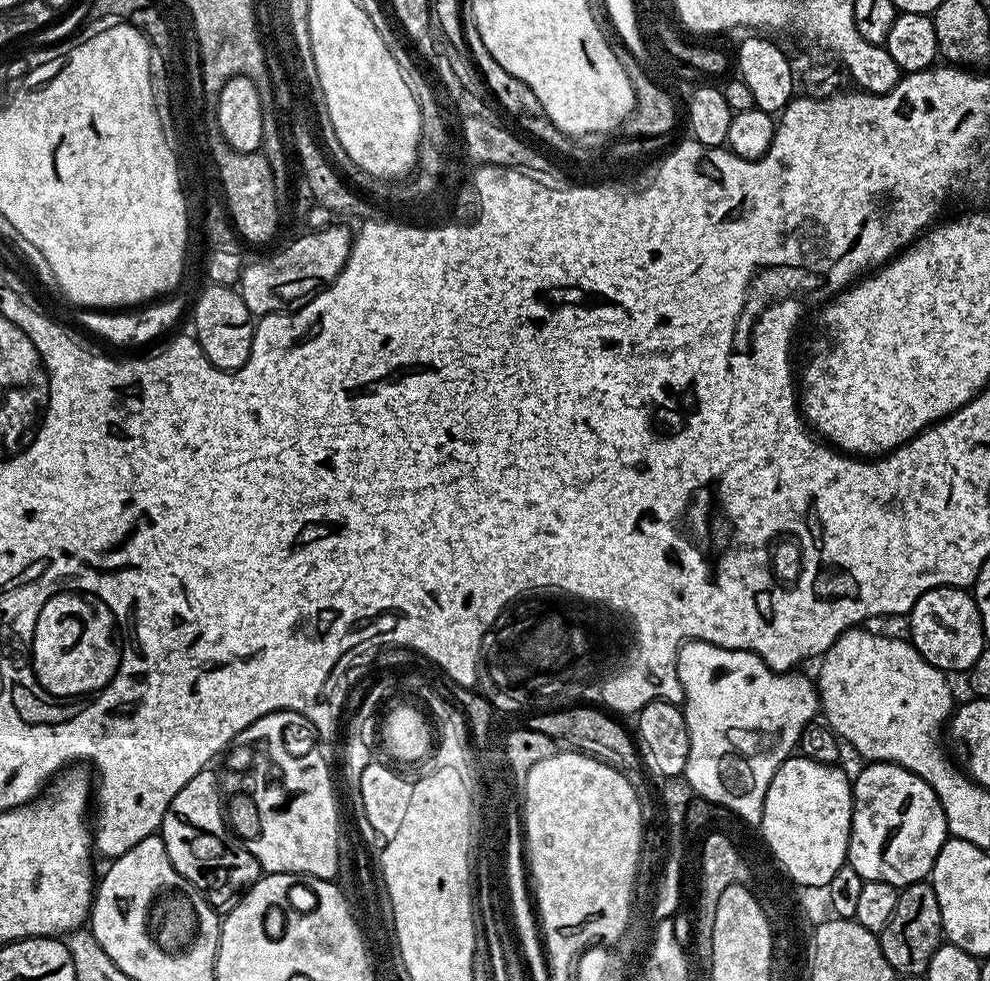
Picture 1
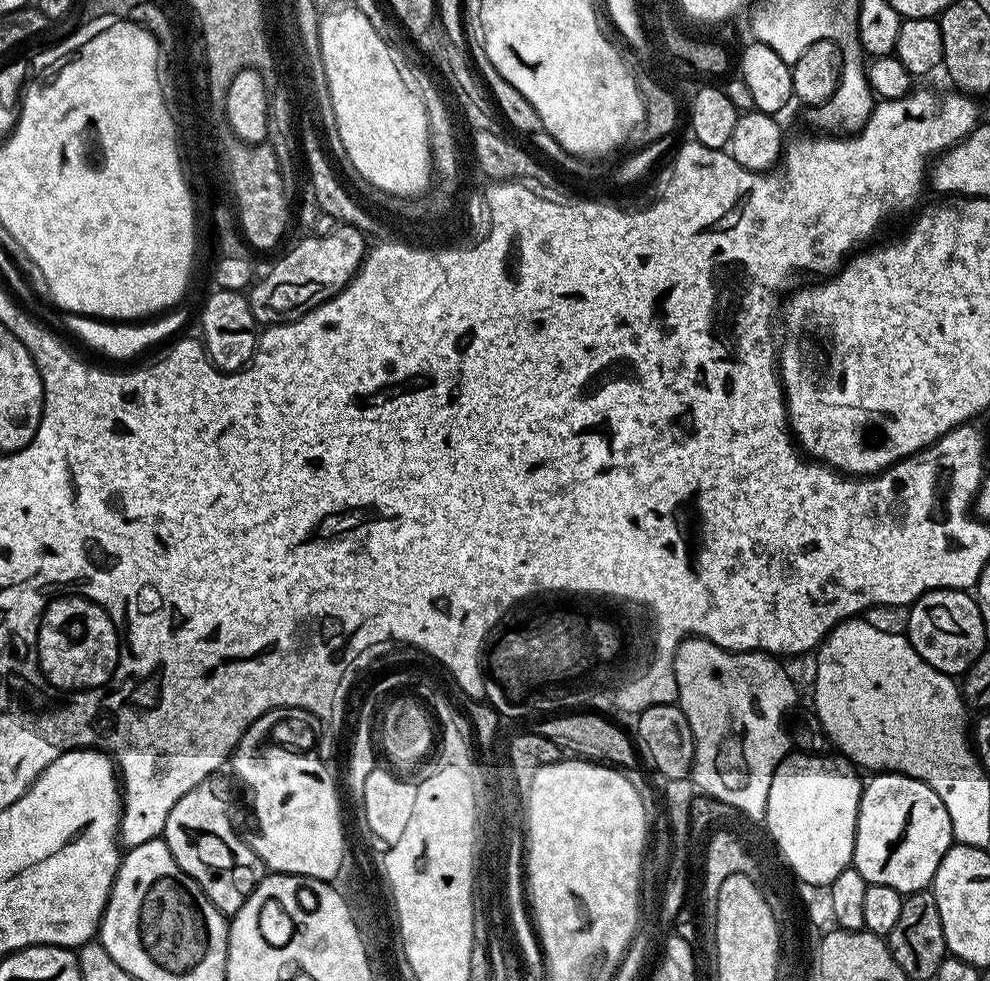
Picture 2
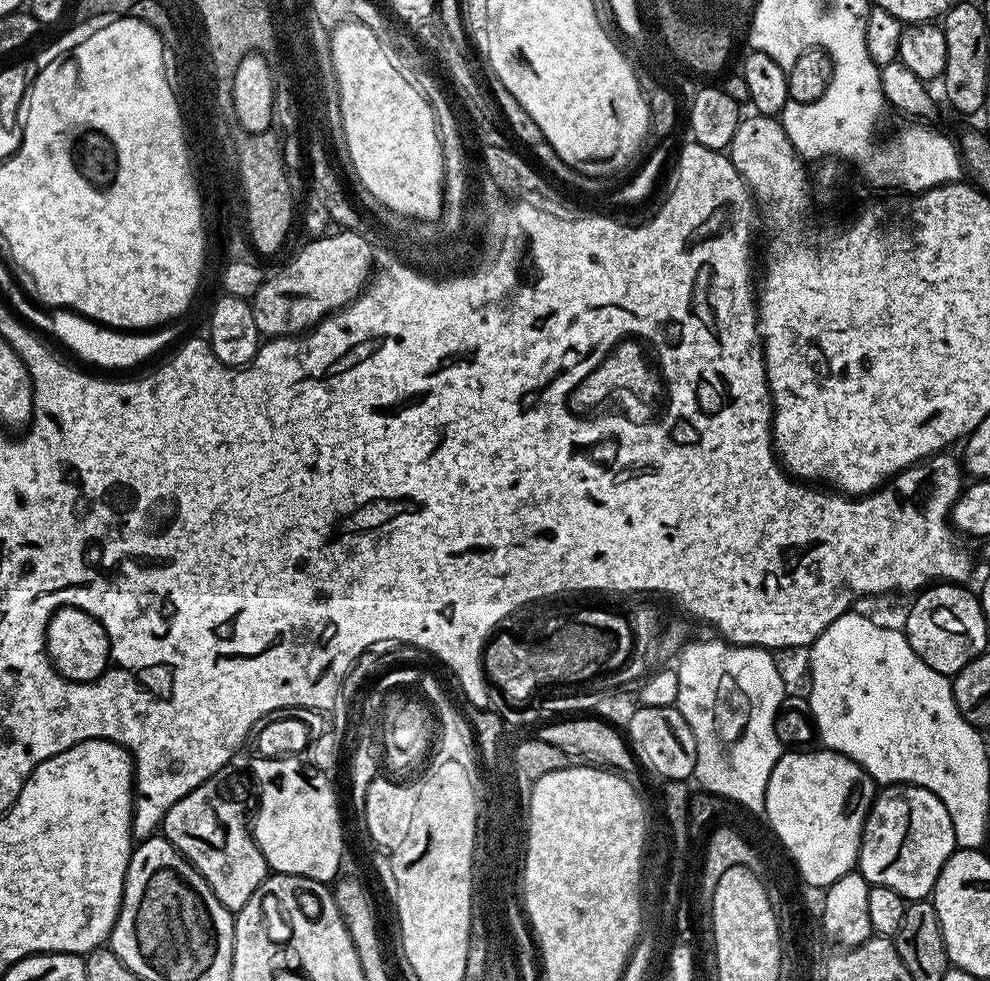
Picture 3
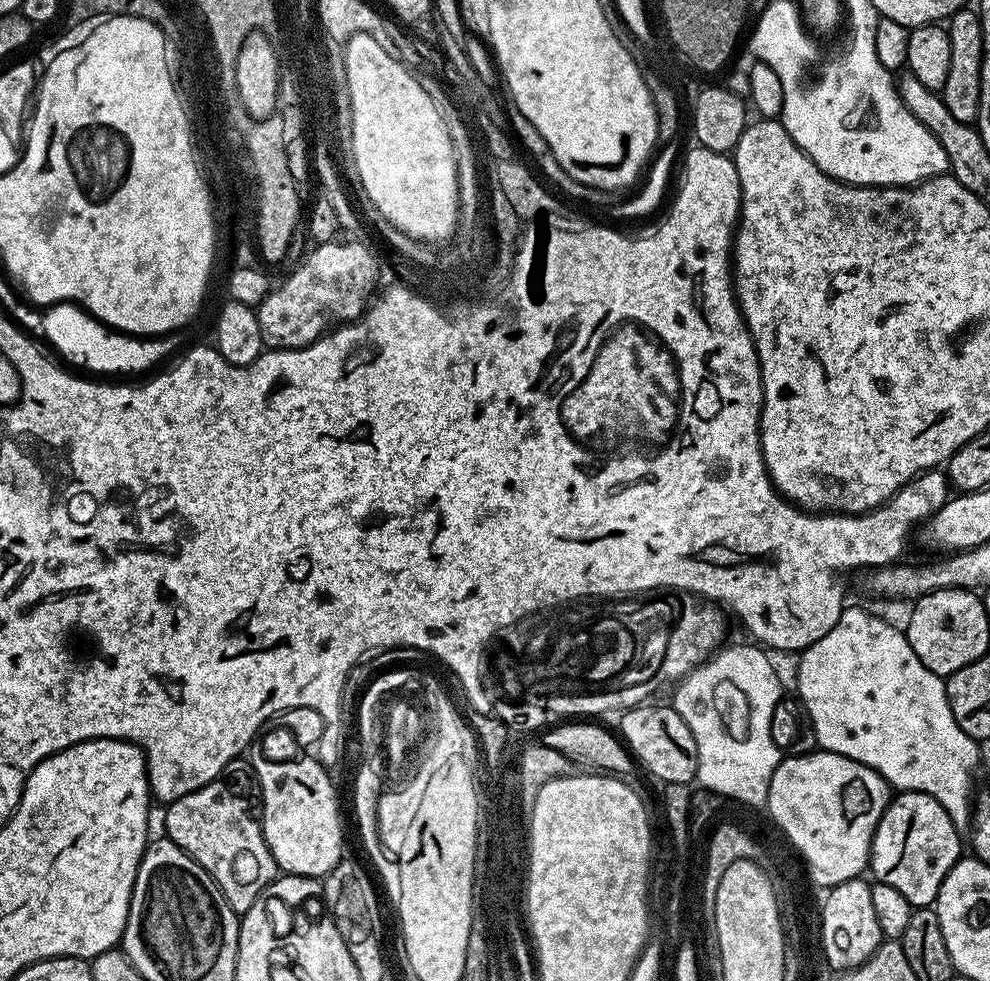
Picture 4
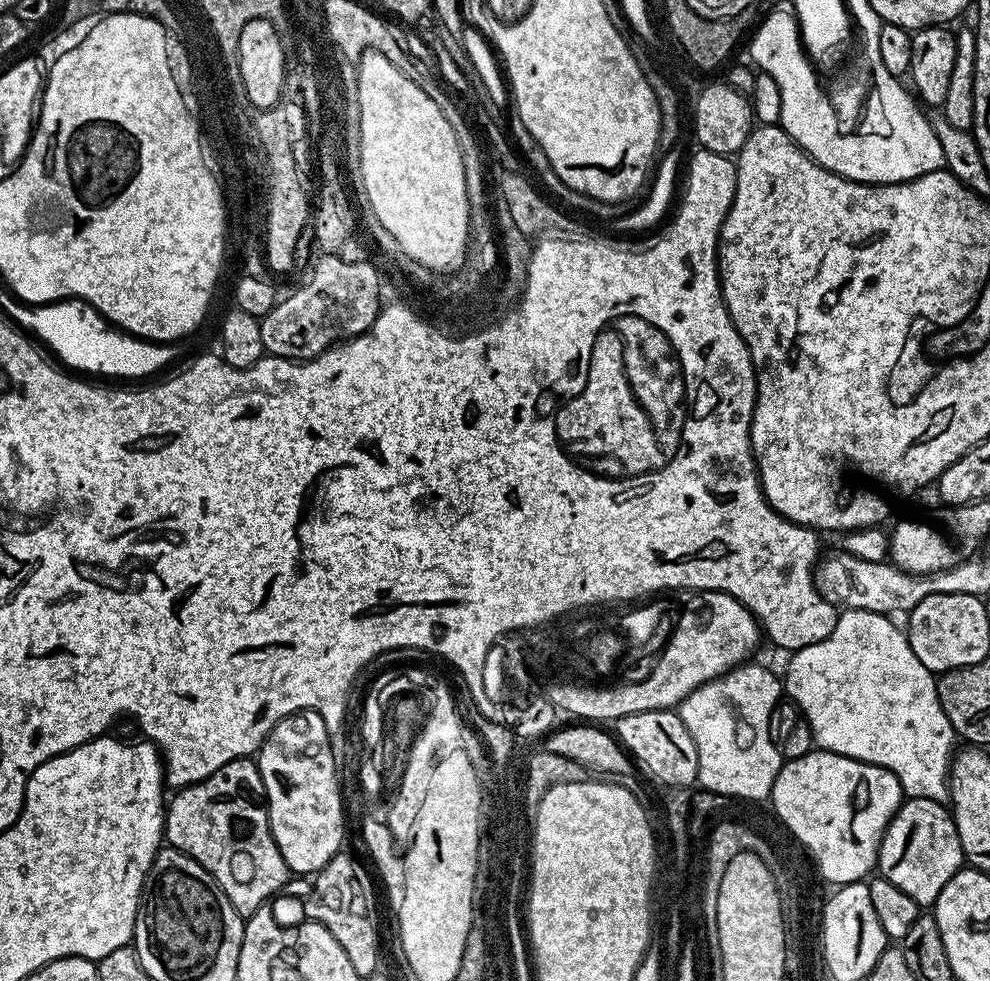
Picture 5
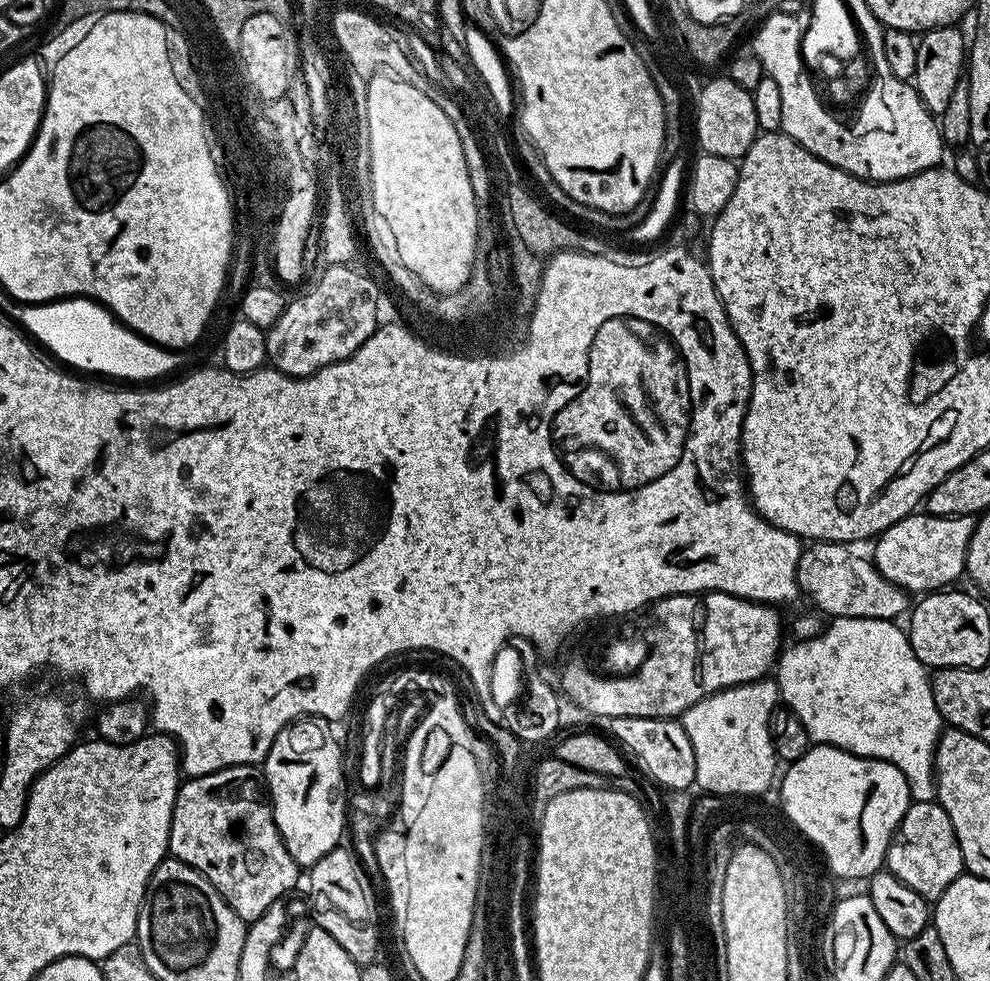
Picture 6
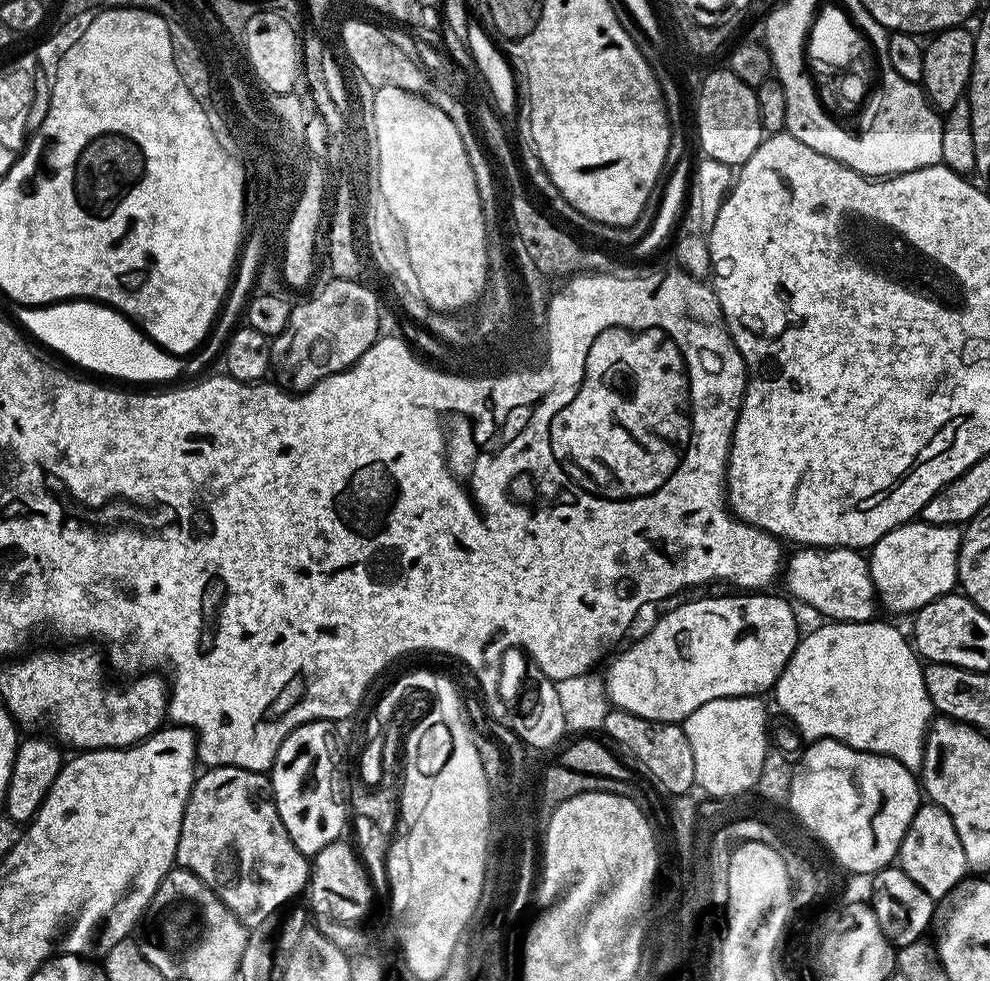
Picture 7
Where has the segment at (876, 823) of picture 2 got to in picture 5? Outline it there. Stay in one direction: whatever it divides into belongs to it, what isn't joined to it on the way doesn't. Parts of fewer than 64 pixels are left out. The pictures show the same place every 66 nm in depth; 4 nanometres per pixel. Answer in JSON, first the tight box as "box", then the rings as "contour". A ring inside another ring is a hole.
{"box":[878,799,964,906],"contour":[[[905,799],[884,831],[878,857],[879,875],[894,882],[902,894],[910,894],[916,904],[932,906],[938,894],[942,894],[942,886],[954,878],[964,863],[964,851],[951,811],[939,800]]]}

